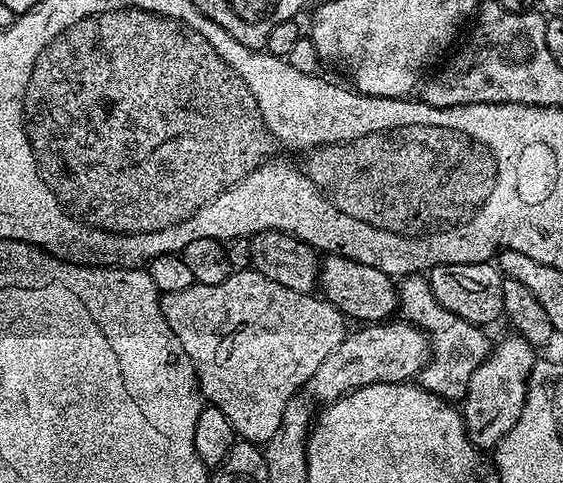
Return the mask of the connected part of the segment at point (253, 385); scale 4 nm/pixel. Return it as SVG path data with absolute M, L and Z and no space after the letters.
M253 269L235 270L220 285L192 284L188 289L161 296L164 321L176 333L176 341L184 345L184 353L194 366L198 387L209 406L220 409L232 425L235 436L247 443L265 445L280 429L284 405L297 395L316 373L316 369L348 333L348 320L331 303L314 293L284 289L276 281L268 281L264 273Z

